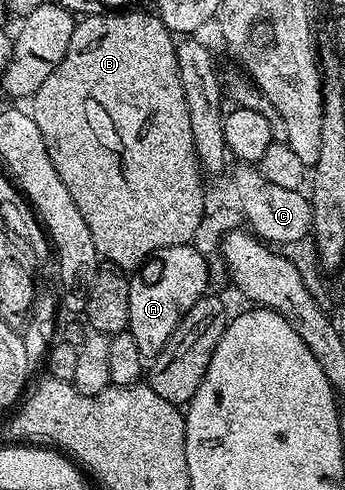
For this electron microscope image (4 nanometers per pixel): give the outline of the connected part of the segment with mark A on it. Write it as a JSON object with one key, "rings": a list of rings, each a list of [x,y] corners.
{"rings":[[[192,244],[162,248],[157,250],[151,261],[147,263],[146,271],[148,270],[149,278],[135,279],[133,277],[129,281],[130,320],[128,321],[127,333],[134,336],[134,341],[138,343],[138,352],[142,352],[145,360],[151,360],[160,353],[160,349],[170,340],[174,328],[178,328],[182,316],[186,312],[190,312],[190,308],[194,308],[194,304],[199,298],[205,297],[209,293],[208,262],[209,259]]]}

